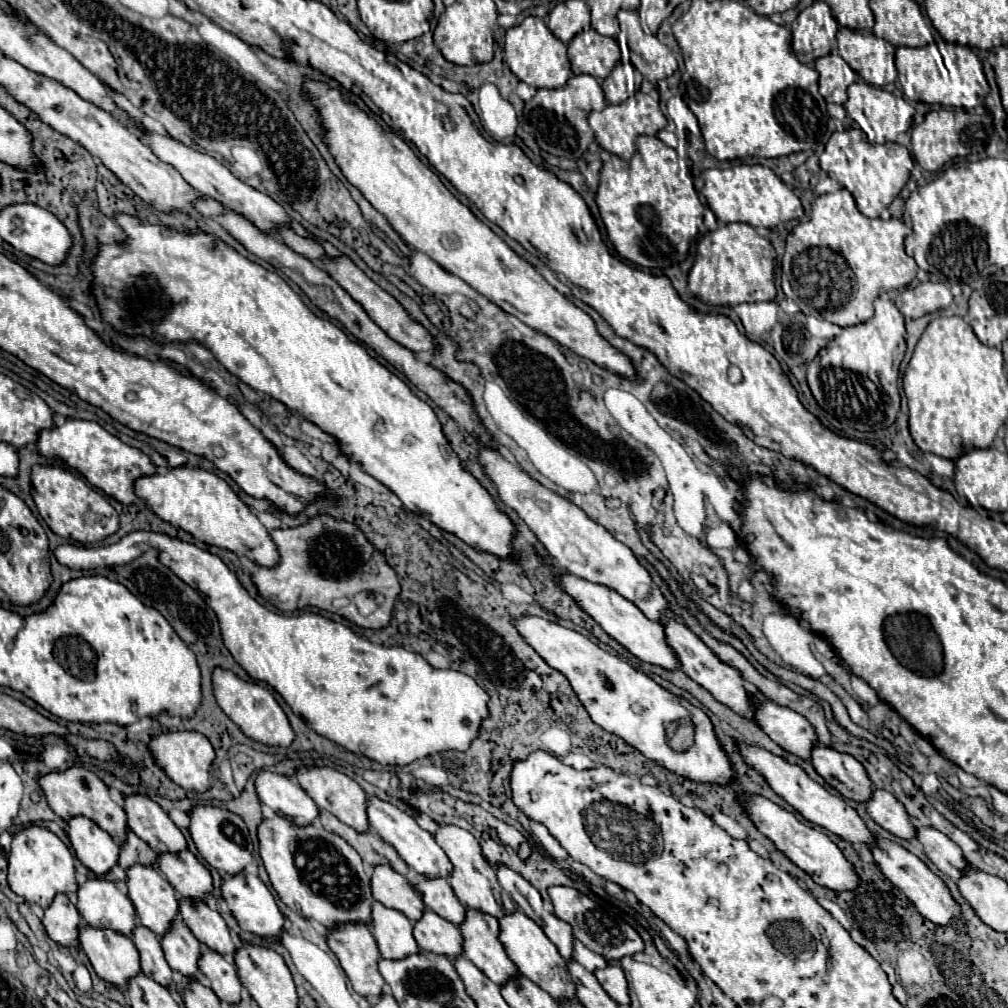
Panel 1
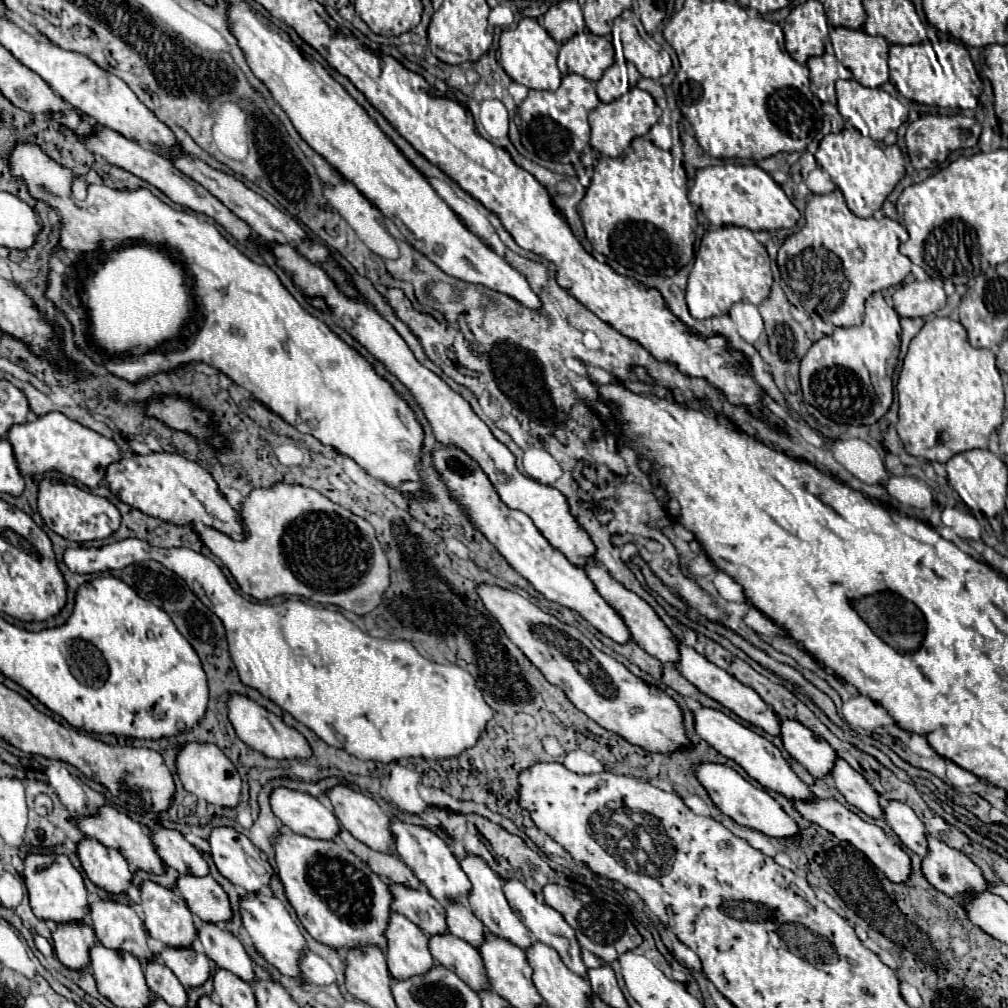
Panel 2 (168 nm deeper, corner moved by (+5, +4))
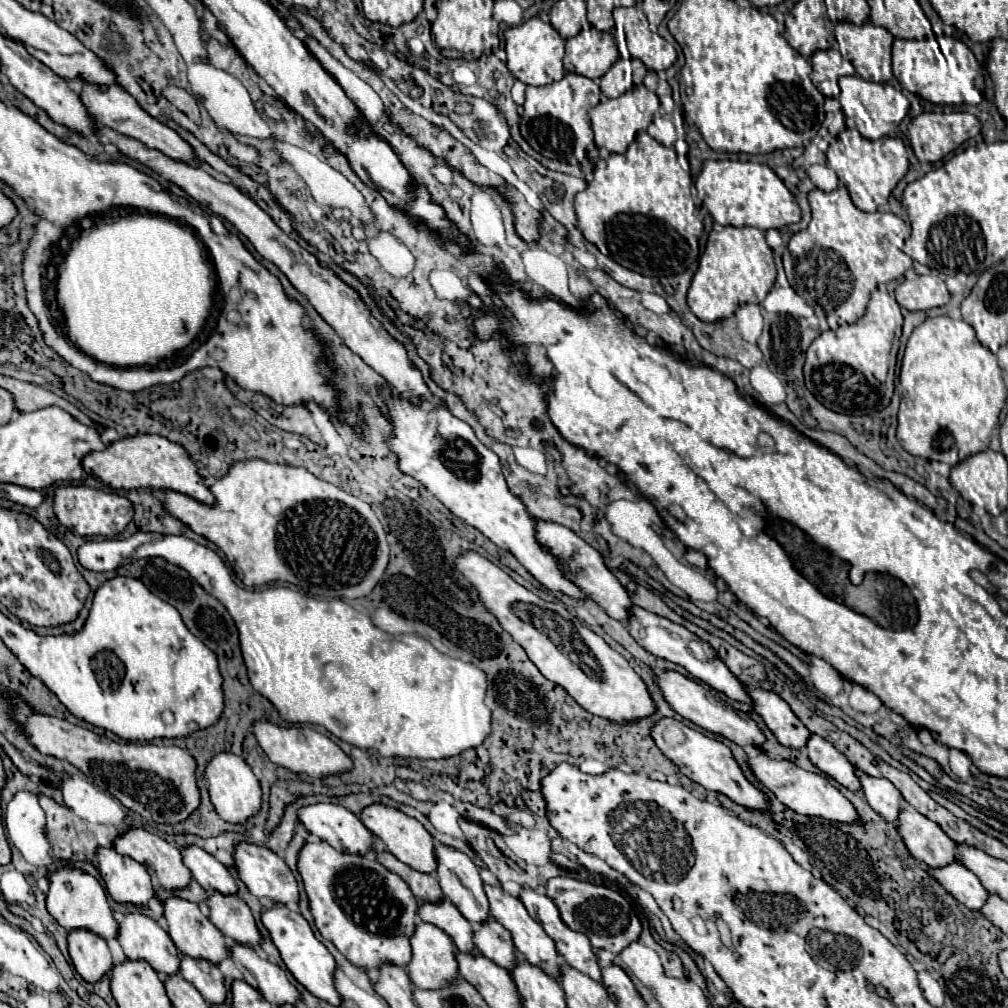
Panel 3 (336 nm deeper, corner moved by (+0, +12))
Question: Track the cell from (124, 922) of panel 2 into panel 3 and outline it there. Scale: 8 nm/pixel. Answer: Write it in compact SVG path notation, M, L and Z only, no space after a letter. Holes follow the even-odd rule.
M143 912L123 916L117 940L127 958L145 960L161 974L179 974L179 950L169 934Z

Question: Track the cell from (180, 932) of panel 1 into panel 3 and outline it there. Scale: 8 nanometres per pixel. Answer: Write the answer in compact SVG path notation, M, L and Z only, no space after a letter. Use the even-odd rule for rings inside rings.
M181 956L181 976L189 980L201 996L211 1004L221 1004L227 996L227 988L223 984L223 974L213 962L207 962L203 958L195 960L189 956Z

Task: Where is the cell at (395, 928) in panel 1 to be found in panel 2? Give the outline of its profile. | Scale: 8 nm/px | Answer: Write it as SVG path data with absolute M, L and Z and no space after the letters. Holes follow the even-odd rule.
M392 914L386 930L388 970L398 980L422 976L436 962L428 950L428 936L400 914Z

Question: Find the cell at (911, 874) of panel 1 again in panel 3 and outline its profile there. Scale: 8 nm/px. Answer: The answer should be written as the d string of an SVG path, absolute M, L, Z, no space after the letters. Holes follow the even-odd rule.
M749 752L749 766L753 774L759 778L759 782L763 782L787 808L805 816L821 816L825 820L843 822L843 824L861 824L853 804L827 778L801 770L787 760L769 758L765 752Z

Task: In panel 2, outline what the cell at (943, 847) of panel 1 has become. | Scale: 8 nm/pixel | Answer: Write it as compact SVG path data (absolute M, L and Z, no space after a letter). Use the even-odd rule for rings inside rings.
M898 800L884 802L884 820L894 830L894 834L918 856L926 856L926 828L914 814L914 810L908 804L902 804Z

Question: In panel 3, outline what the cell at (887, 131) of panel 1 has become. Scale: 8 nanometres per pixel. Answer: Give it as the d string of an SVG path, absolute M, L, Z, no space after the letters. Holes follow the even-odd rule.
M843 76L839 78L839 88L841 88L841 106L845 116L853 118L857 130L869 140L887 136L893 128L899 126L899 122L909 112L909 100L905 98L905 94L895 90L889 84L867 82L867 80L861 80L859 76Z

